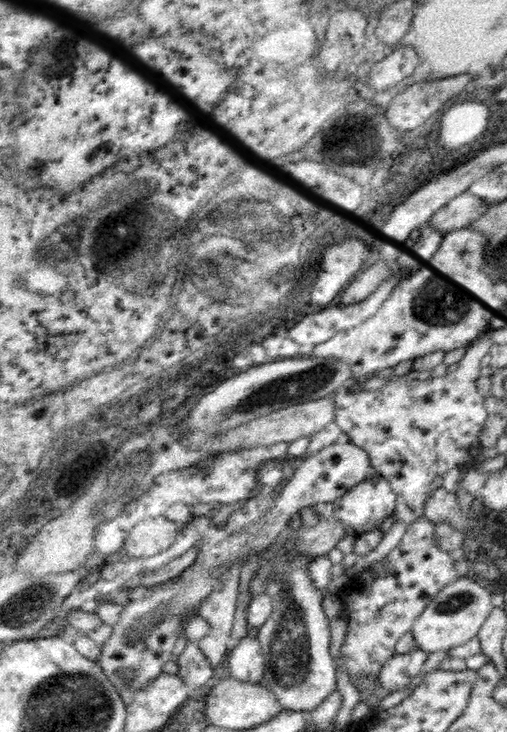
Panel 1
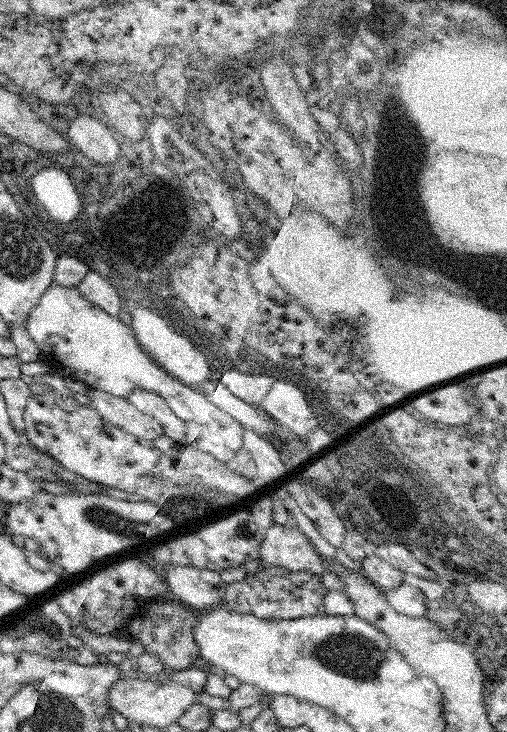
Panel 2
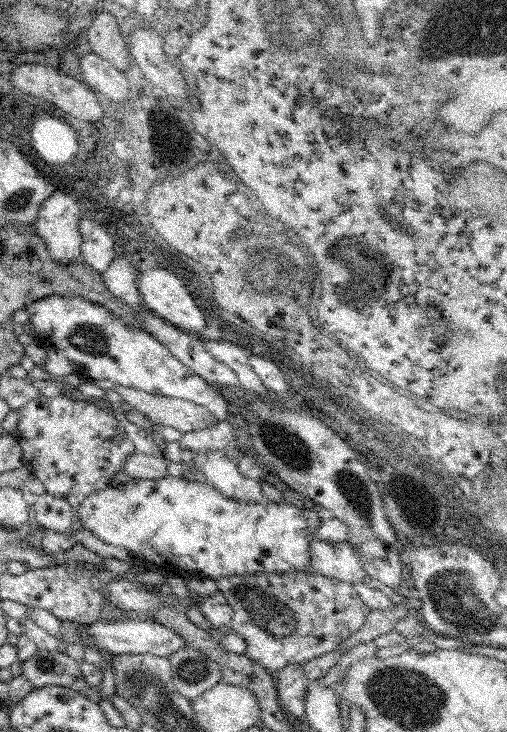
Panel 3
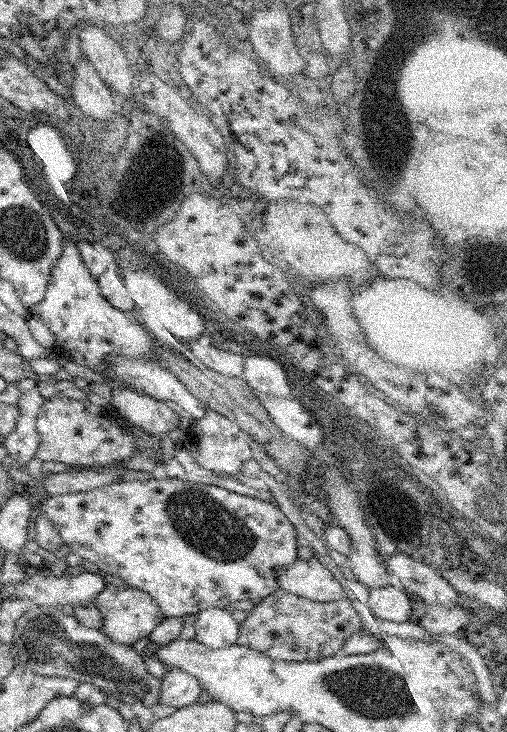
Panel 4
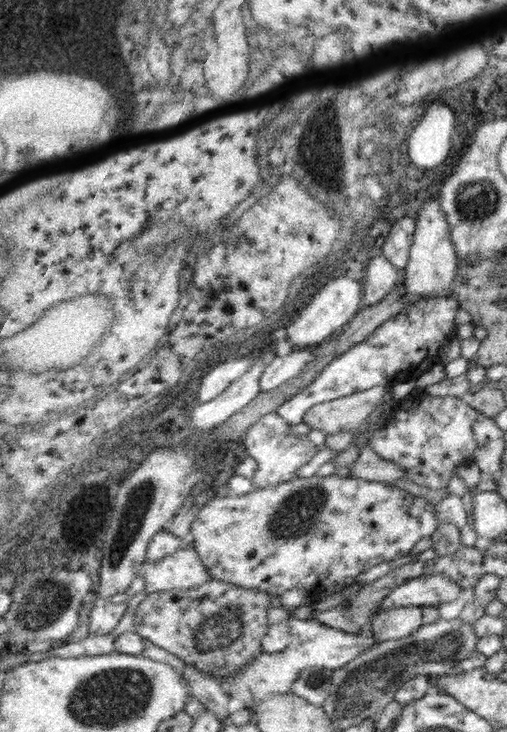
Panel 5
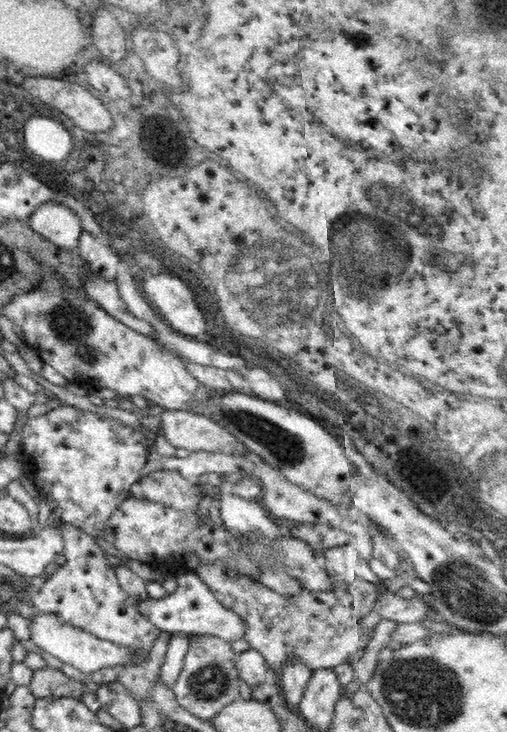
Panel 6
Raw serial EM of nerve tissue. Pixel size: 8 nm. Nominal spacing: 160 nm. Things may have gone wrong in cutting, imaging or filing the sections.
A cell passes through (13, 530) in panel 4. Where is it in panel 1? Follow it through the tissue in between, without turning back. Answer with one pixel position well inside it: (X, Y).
(502, 490)

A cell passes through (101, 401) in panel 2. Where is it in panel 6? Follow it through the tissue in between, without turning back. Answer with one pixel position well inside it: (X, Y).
(185, 431)

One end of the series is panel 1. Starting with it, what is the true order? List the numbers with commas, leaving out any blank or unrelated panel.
1, 6, 3, 5, 4, 2

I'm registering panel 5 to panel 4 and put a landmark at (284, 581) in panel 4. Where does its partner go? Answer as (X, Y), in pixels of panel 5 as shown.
(220, 576)

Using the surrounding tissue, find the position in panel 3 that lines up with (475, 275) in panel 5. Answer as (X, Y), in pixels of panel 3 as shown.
(18, 278)

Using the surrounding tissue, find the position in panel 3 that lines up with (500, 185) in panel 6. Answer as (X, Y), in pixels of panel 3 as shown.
(502, 199)

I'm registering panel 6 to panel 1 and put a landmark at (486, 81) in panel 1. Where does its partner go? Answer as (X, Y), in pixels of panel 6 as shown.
(15, 82)

